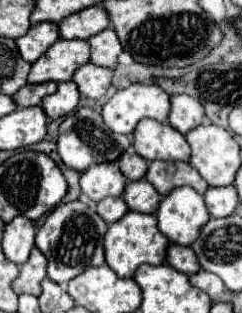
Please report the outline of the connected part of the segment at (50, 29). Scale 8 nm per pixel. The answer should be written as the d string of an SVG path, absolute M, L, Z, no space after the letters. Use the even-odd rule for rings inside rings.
M44 21L44 23L36 23L28 29L26 35L22 35L20 39L16 39L16 45L20 49L20 55L34 63L42 53L48 51L48 47L52 43L56 43L60 39L60 33L58 33L58 25L56 23L50 23L50 21Z

